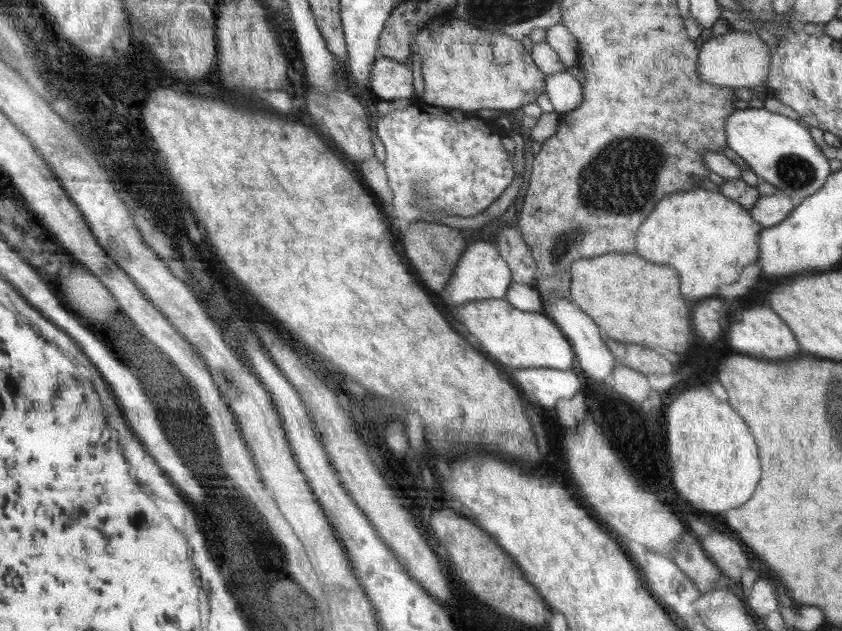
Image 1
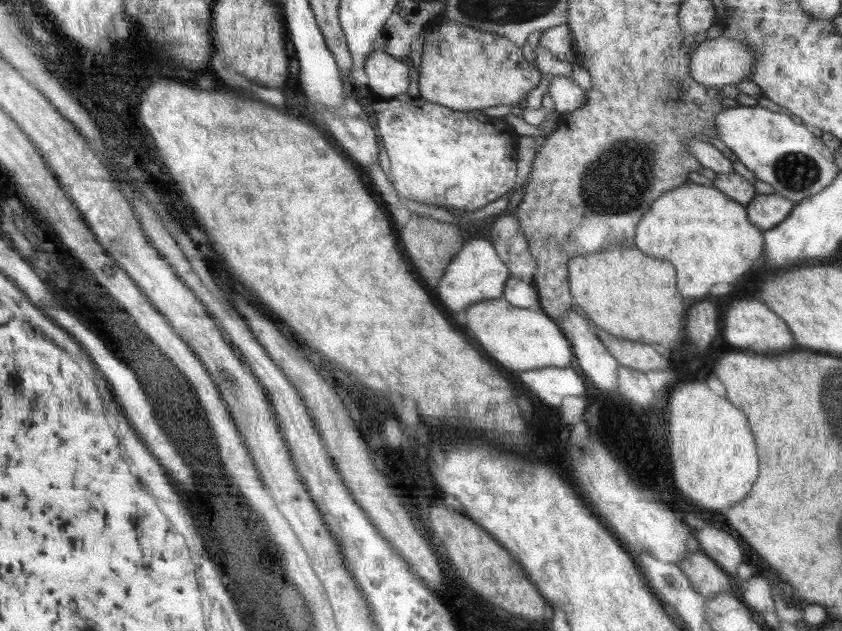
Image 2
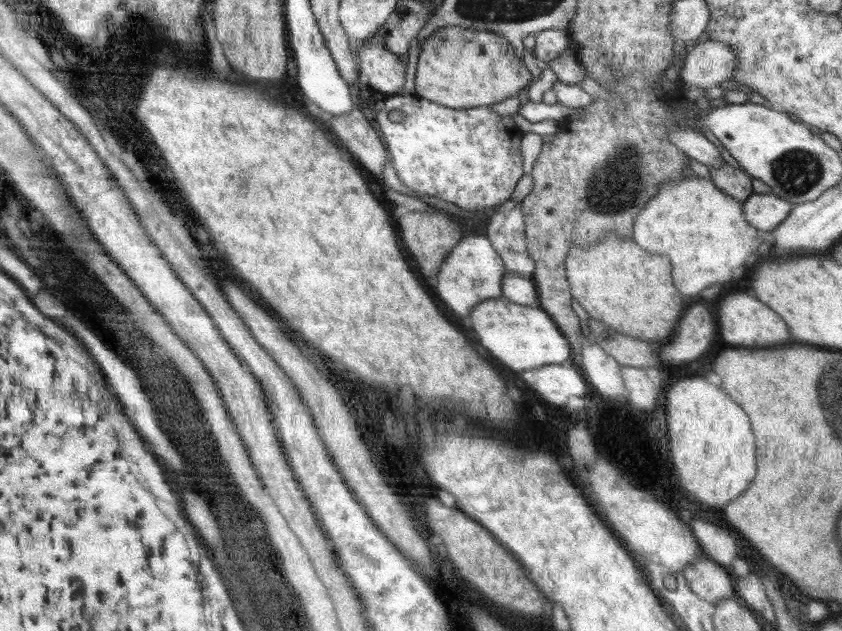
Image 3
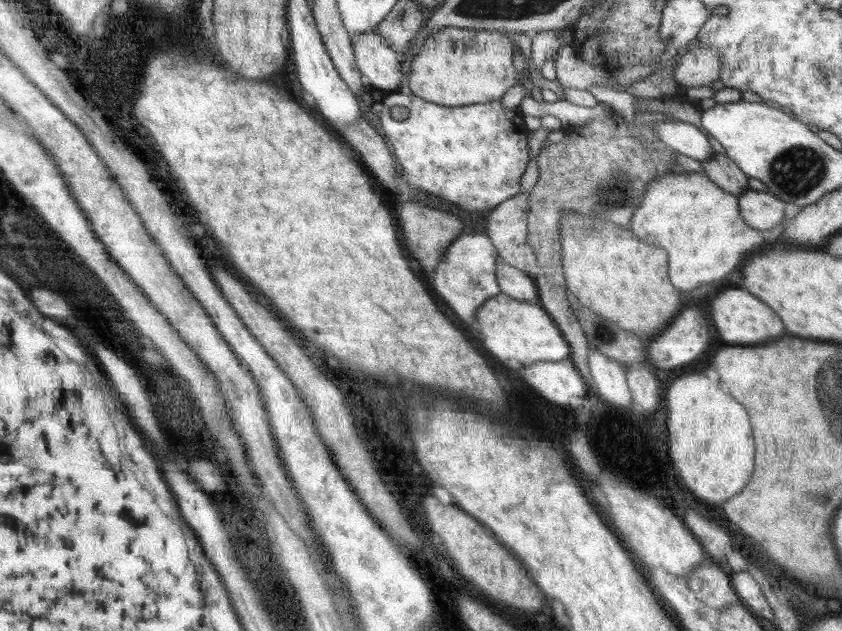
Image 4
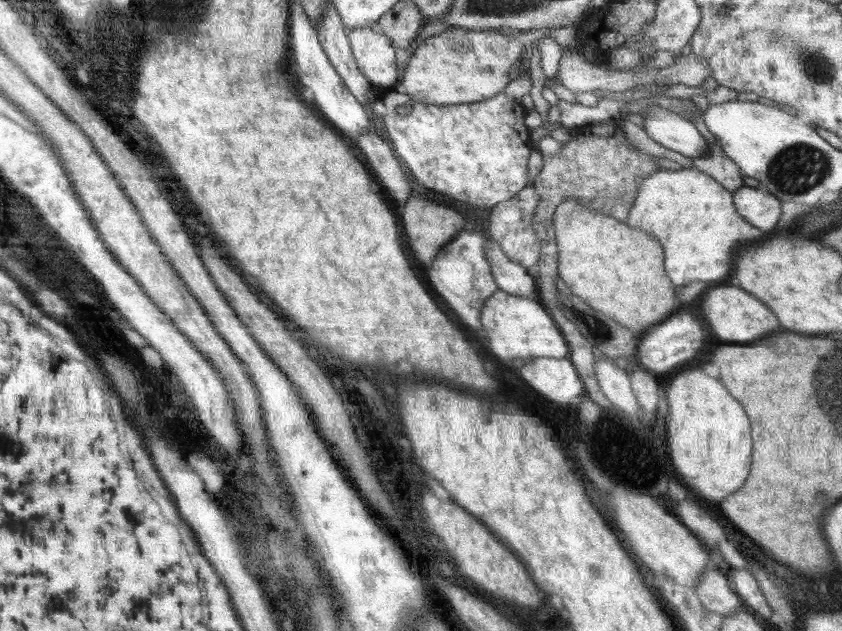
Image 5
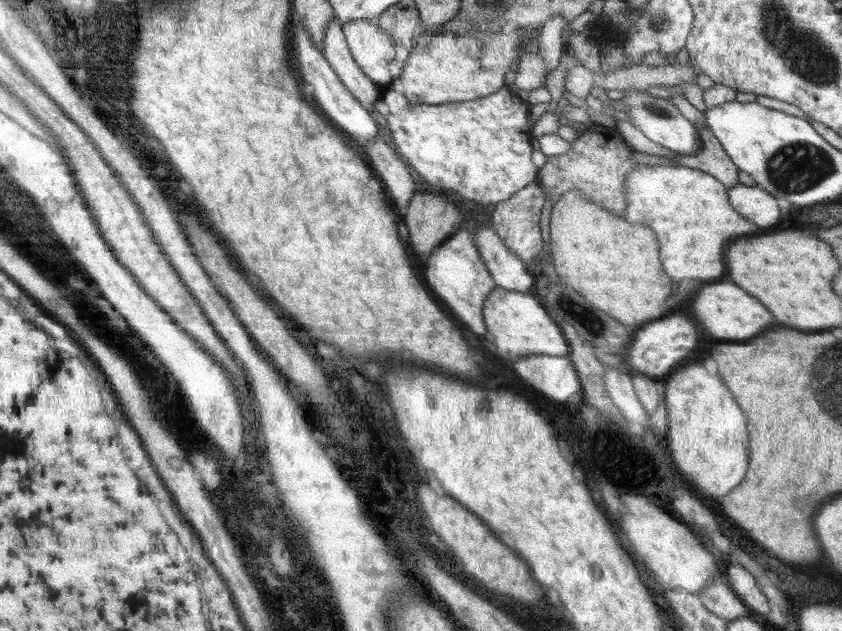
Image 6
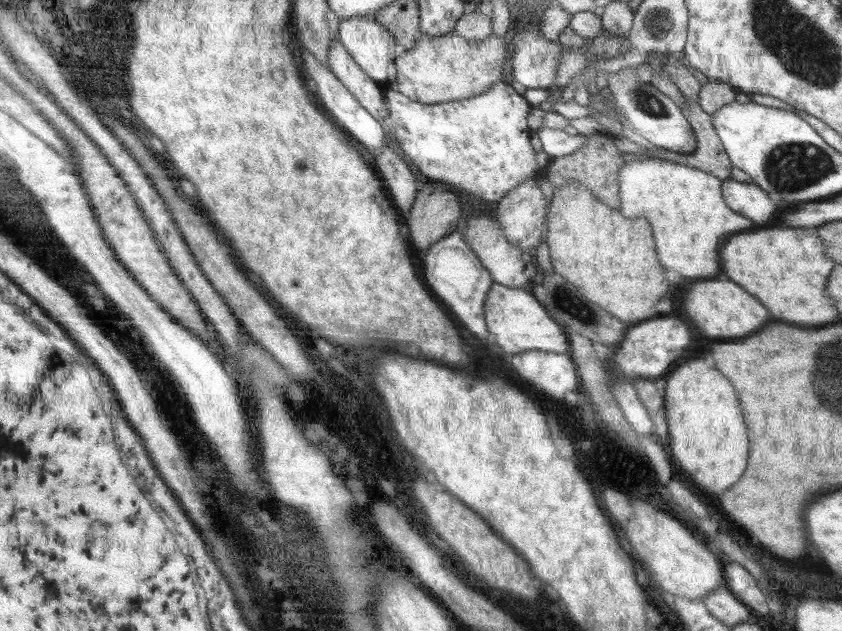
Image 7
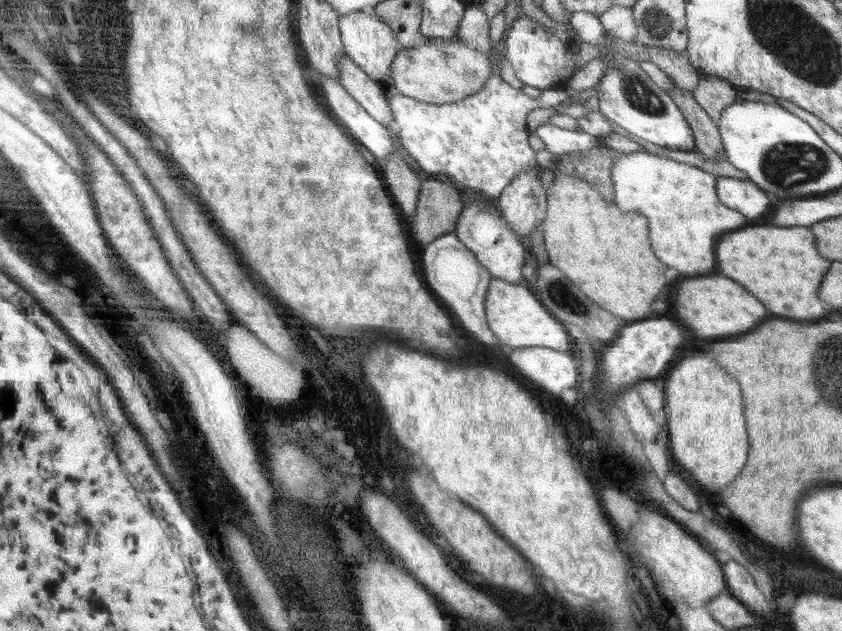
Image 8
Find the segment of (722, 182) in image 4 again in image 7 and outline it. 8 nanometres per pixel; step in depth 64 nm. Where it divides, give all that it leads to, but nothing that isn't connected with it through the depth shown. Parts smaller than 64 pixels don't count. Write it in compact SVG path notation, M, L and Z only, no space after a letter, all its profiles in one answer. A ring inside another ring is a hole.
M687 99L686 101L689 106L684 108L683 112L690 121L691 127L694 129L698 147L690 156L685 155L684 158L682 158L682 164L692 164L692 168L703 169L704 172L714 173L721 181L728 180L728 178L732 180L733 178L730 174L732 174L733 164L730 162L725 148L718 139L711 116L707 112L704 112L698 104L692 103Z

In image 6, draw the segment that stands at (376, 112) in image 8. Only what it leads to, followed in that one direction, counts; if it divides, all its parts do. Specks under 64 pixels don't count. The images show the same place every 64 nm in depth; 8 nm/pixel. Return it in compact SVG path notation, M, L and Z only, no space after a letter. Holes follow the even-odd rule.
M334 17L324 33L322 41L323 55L340 76L340 81L346 85L354 94L364 108L376 111L376 102L380 101L378 86L369 80L364 72L356 64L351 49L348 48L346 33L343 31L343 24Z

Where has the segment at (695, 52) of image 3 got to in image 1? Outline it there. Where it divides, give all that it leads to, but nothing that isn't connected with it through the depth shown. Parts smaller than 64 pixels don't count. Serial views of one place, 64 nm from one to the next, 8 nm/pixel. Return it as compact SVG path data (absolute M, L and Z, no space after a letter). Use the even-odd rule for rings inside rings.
M728 30L726 34L708 38L707 42L701 42L699 54L699 73L704 81L709 84L729 87L732 89L761 87L768 81L770 67L770 53L768 44L754 32Z

